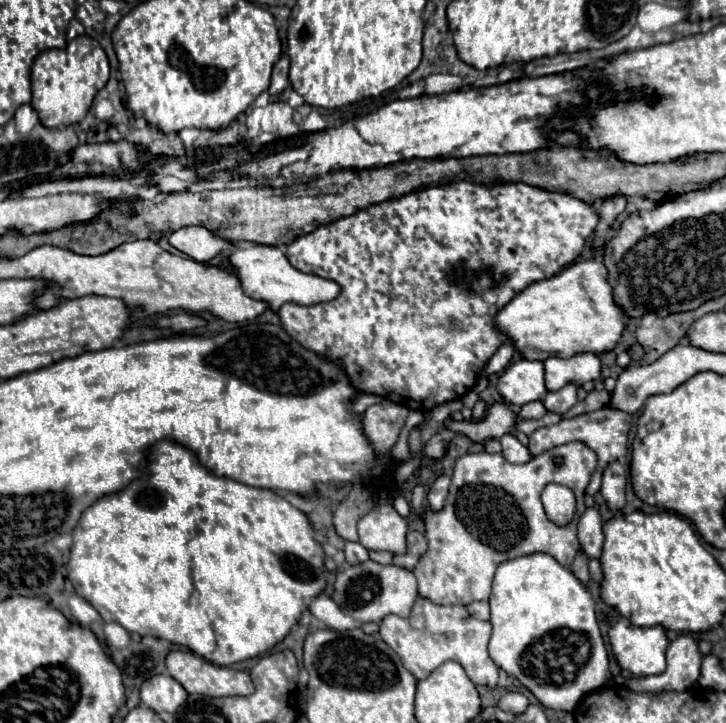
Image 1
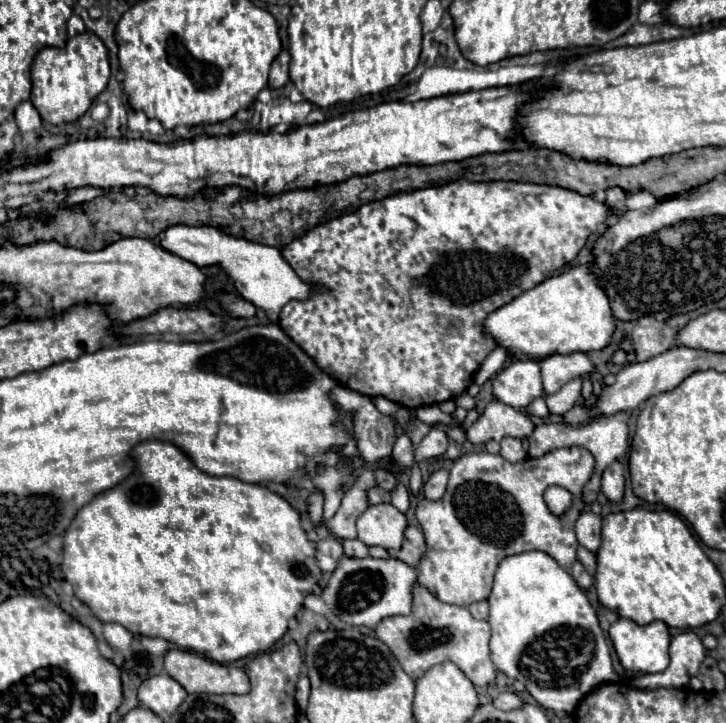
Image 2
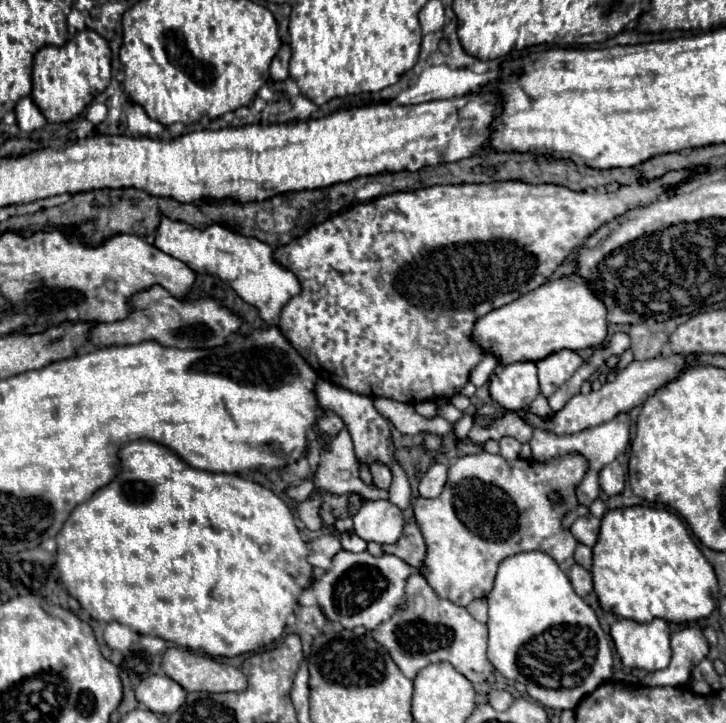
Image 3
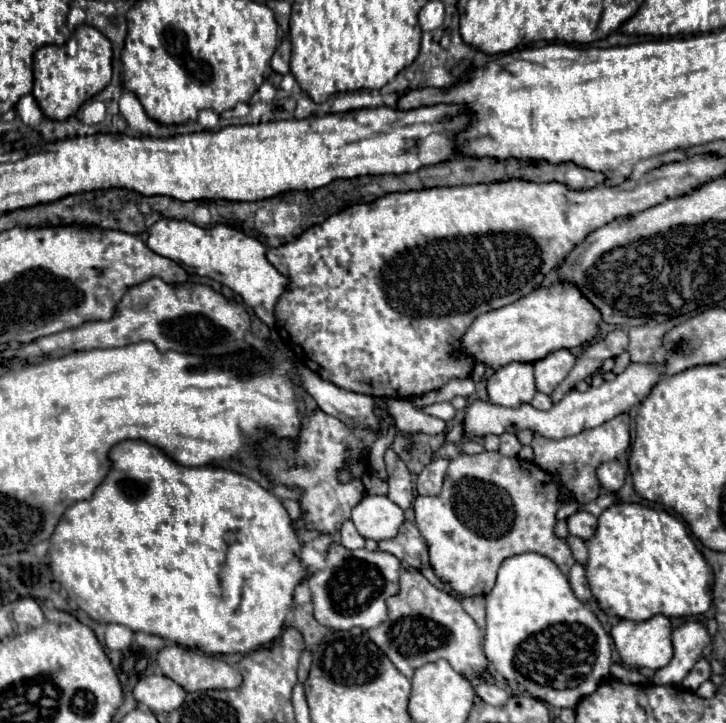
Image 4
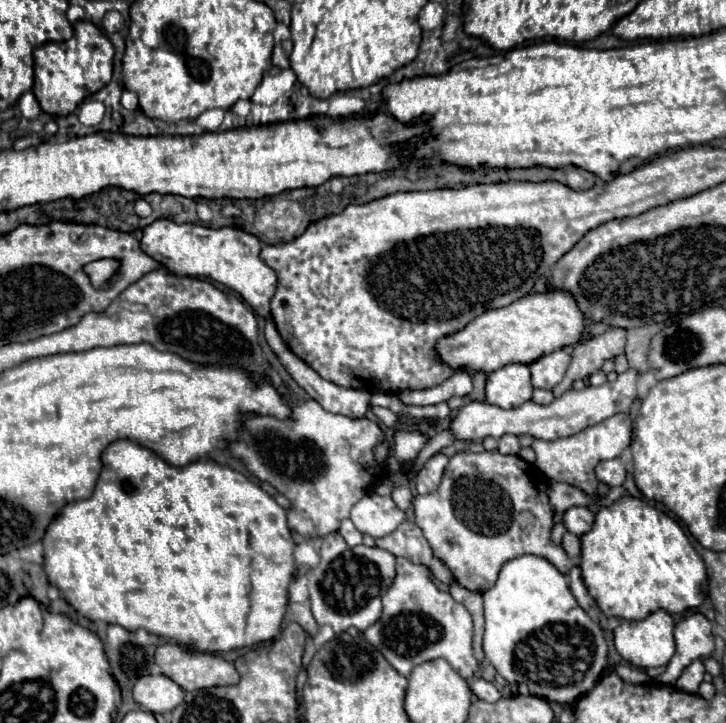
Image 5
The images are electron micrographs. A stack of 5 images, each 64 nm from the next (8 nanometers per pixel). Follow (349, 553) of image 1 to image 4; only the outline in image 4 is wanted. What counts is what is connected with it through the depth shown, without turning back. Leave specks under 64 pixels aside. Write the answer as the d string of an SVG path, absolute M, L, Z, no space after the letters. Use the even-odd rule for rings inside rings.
M346 520L340 528L340 544L344 544L344 548L348 550L358 550L364 546L364 538L358 534L358 530L350 520Z

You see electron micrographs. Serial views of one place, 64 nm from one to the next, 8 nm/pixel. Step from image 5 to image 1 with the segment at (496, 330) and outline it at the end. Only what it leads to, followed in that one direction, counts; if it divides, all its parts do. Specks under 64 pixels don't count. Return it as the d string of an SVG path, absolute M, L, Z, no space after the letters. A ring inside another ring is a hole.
M602 260L574 262L556 276L530 284L496 314L496 326L508 334L518 352L528 360L548 356L570 358L582 352L610 352L622 338L626 316L614 302L608 270Z

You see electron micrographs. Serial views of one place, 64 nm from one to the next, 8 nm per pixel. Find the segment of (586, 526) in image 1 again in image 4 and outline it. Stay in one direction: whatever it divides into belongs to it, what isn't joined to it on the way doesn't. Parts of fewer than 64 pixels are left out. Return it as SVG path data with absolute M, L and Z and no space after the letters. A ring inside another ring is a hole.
M580 510L568 518L568 530L572 536L578 536L582 540L590 540L596 532L596 518L588 514L586 510Z

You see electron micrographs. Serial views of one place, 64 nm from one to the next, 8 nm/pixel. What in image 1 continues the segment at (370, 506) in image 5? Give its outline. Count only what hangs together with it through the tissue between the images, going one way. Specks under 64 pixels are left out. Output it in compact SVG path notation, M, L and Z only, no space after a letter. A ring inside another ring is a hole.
M392 504L374 506L358 522L360 544L368 550L388 550L392 554L406 552L408 520L402 518Z

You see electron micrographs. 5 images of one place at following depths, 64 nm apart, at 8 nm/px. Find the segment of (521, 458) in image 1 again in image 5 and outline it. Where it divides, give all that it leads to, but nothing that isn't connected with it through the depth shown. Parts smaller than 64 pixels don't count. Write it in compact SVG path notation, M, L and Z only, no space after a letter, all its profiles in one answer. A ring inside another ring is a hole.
M504 434L504 436L500 438L498 452L500 452L500 454L518 454L518 452L520 452L518 438L516 438L516 436L512 436L512 434Z

